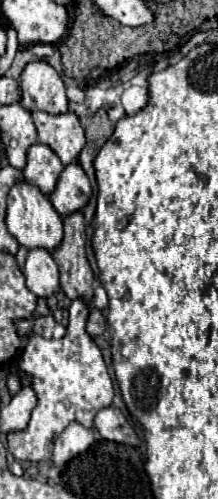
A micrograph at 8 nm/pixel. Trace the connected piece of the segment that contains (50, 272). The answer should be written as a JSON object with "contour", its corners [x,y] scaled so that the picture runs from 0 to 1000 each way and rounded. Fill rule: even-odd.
{"contour":[[[202,497],[128,501],[110,529],[119,573],[183,597],[229,597],[275,573],[275,545],[239,509]]]}

